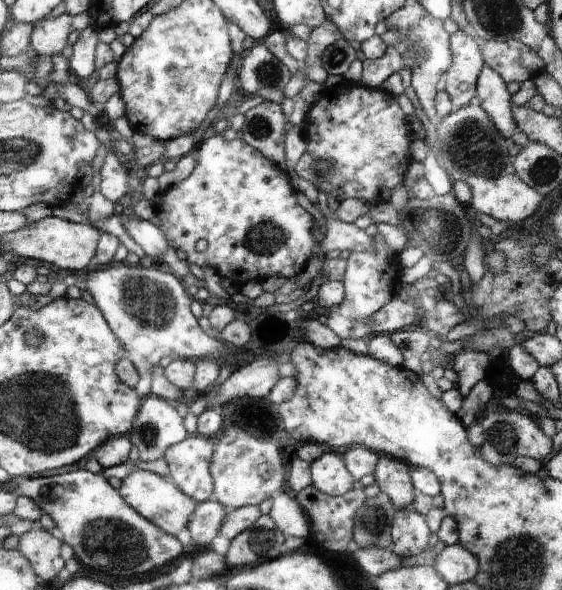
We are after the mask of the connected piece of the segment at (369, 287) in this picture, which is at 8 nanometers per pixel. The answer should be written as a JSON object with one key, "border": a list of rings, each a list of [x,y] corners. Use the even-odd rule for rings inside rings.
{"border":[[[381,234],[373,237],[373,250],[367,252],[352,252],[347,259],[345,276],[341,281],[344,288],[344,300],[341,305],[332,307],[328,316],[328,326],[338,338],[366,338],[370,336],[370,318],[382,309],[392,299],[392,288],[395,288],[395,296],[398,294],[396,287],[392,286],[390,276],[384,272],[386,264],[396,264],[396,253],[392,254],[387,244],[384,244]]]}

